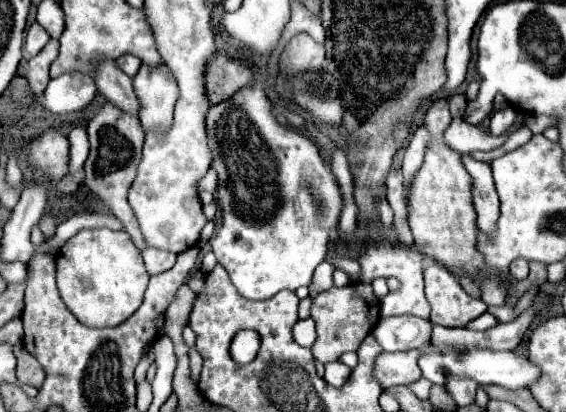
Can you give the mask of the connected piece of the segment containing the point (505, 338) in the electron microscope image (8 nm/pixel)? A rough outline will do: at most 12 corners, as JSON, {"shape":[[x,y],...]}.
{"shape":[[546,297],[516,321],[486,331],[448,329],[434,325],[432,337],[442,347],[482,347],[512,351],[520,343]]}

